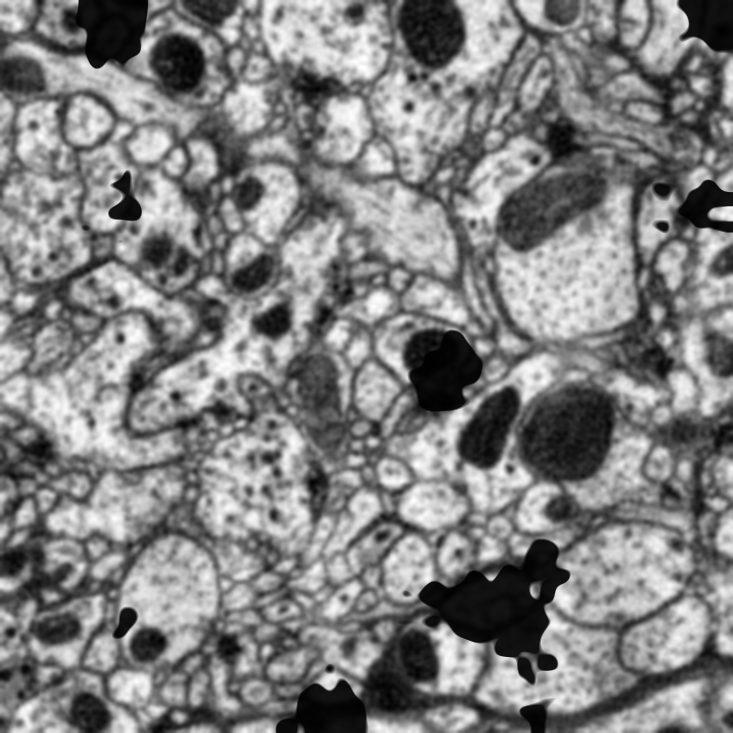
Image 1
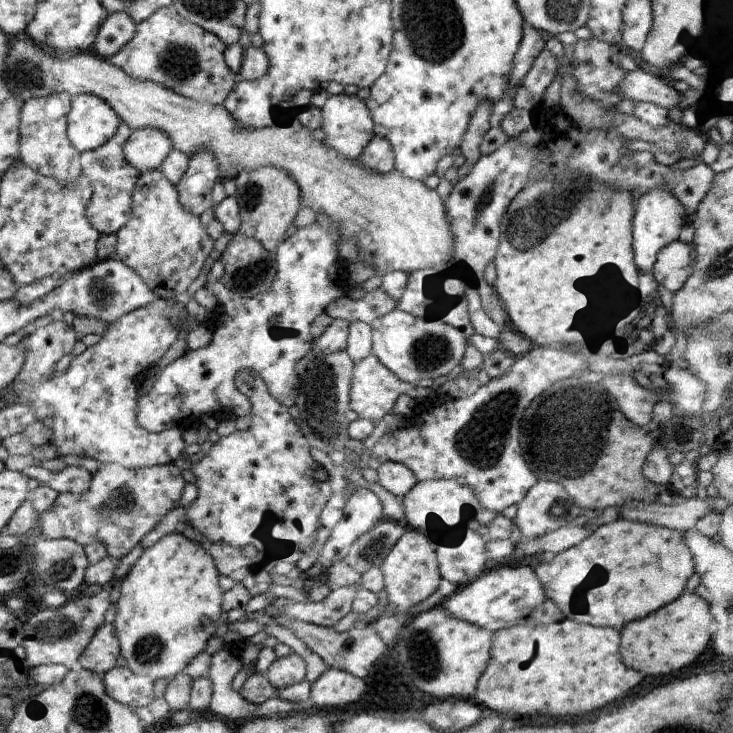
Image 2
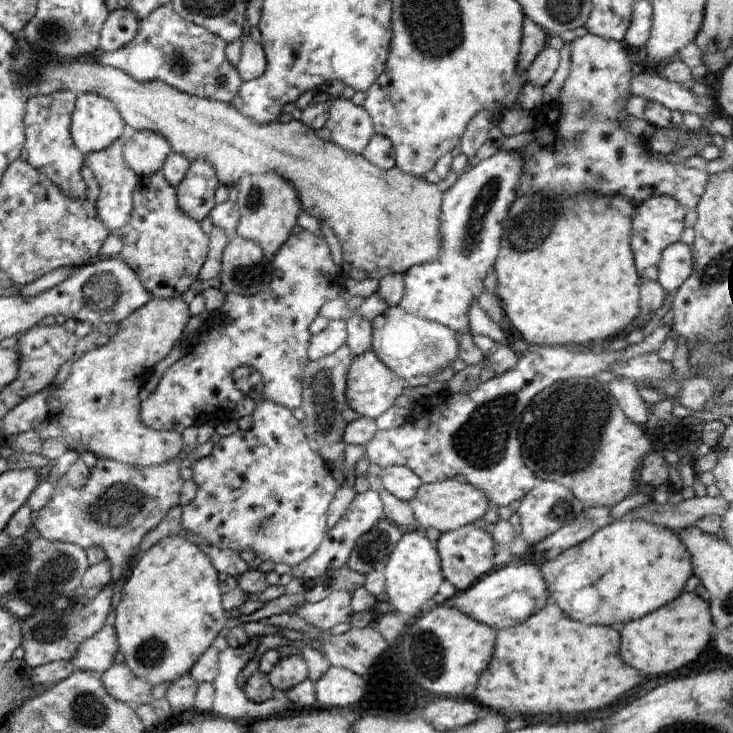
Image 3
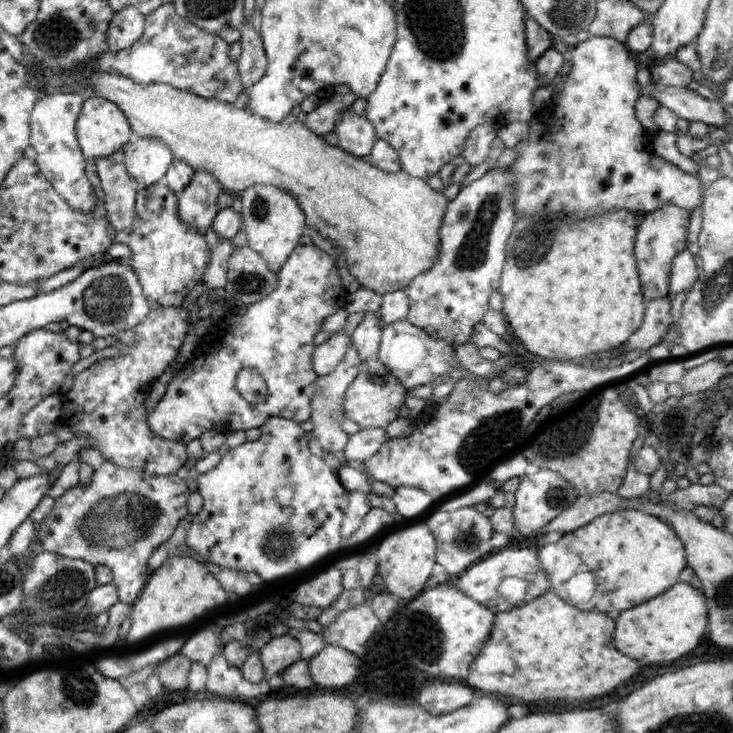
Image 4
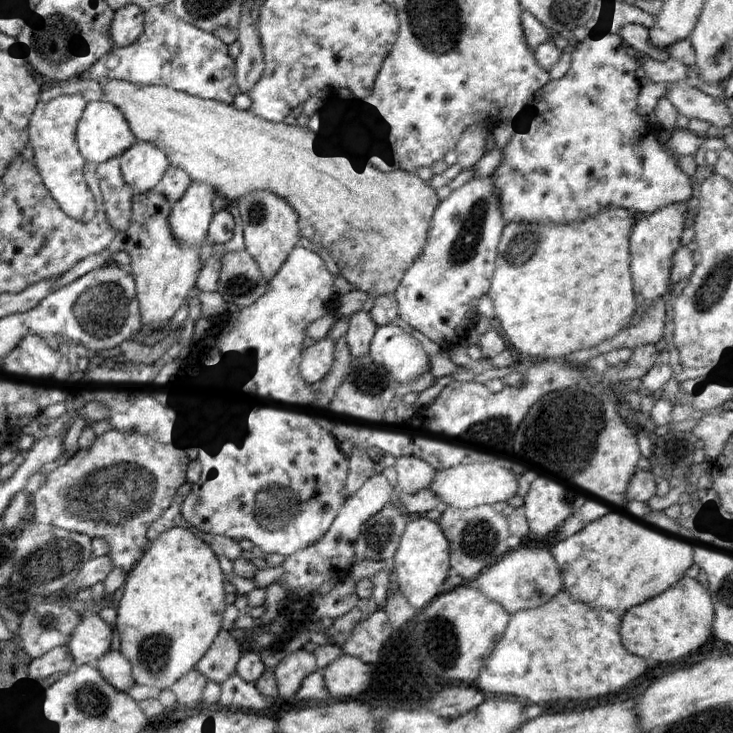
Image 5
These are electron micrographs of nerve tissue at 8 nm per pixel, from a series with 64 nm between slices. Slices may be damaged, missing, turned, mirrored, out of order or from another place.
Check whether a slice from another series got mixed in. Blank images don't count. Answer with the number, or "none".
none

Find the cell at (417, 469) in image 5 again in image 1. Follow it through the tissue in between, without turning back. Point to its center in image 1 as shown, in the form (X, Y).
(392, 475)

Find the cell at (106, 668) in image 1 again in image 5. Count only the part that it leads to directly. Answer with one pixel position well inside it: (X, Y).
(93, 639)

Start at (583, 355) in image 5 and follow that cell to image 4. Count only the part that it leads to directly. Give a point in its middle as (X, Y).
(658, 319)

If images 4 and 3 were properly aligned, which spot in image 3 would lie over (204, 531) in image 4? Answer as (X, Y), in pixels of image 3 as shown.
(197, 515)

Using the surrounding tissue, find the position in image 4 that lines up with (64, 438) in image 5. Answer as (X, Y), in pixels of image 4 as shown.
(65, 466)

